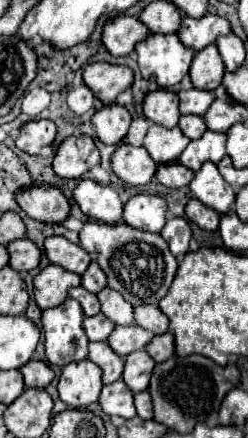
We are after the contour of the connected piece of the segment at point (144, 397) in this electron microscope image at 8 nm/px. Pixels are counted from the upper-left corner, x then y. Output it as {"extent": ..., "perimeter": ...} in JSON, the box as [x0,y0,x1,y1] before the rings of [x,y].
{"extent":[134,390,154,420],"perimeter":[[[144,390],[144,392],[134,394],[134,402],[136,402],[138,416],[140,416],[140,418],[144,418],[144,420],[152,420],[154,412],[152,412],[152,398],[150,398],[150,392],[148,392],[148,390]]]}

